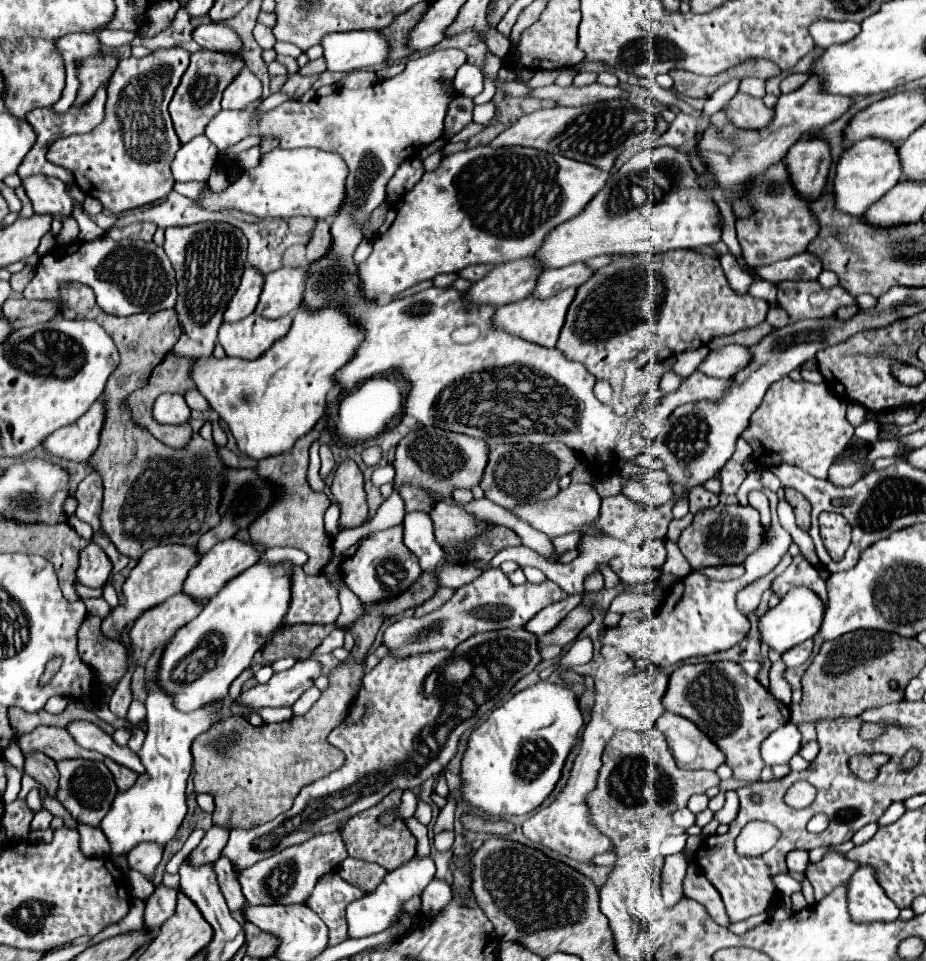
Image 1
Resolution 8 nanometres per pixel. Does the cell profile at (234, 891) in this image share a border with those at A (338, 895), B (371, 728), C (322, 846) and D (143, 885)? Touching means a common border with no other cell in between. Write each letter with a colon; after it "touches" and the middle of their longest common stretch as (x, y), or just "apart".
A: apart
B: touches (230, 862)
C: touches (244, 895)
D: apart

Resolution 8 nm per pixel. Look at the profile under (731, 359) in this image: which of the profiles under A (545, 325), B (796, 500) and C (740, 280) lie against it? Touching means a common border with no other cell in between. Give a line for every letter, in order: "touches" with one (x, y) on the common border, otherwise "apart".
A: apart
B: apart
C: apart

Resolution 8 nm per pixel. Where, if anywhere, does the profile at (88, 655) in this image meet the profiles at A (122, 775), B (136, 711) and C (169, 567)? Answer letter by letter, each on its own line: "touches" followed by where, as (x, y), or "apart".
A: apart
B: apart
C: touches (104, 633)

